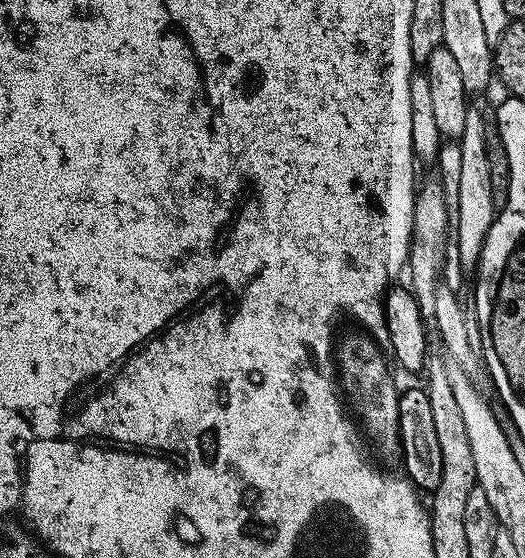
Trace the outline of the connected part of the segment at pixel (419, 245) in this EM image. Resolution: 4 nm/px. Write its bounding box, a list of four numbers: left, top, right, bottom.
[406,179,448,318]

